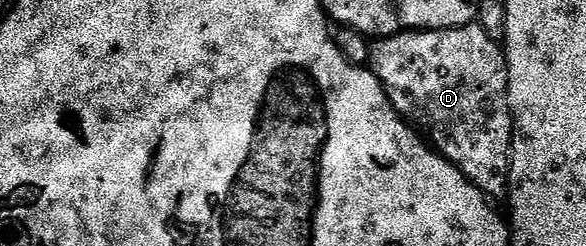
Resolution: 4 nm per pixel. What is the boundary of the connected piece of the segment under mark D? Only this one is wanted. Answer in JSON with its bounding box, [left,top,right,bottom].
[369,22,515,198]

